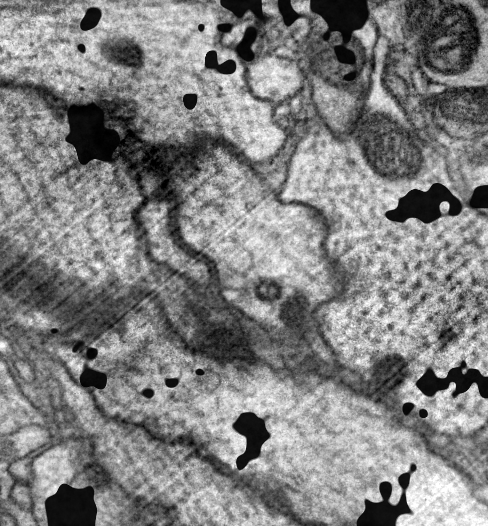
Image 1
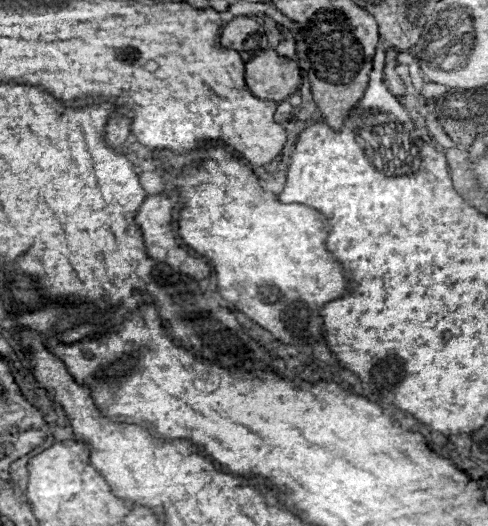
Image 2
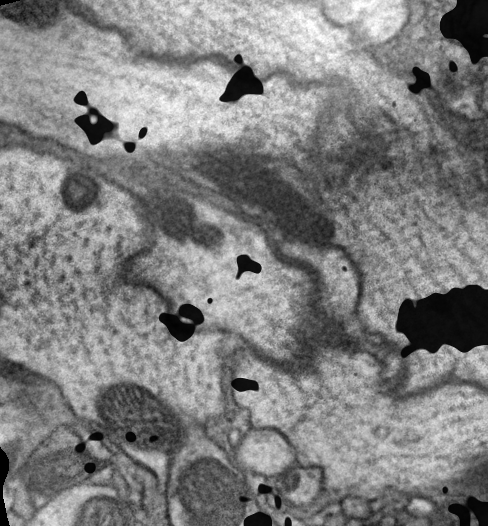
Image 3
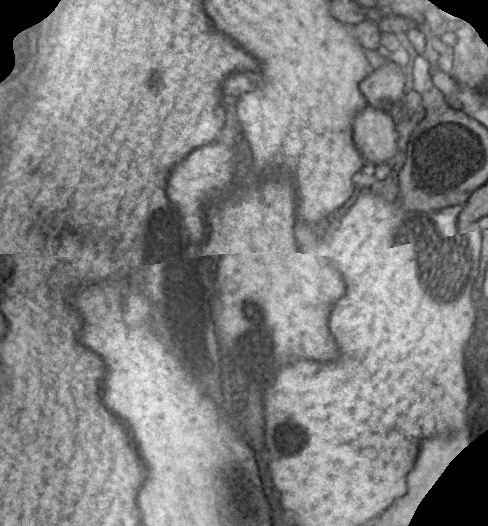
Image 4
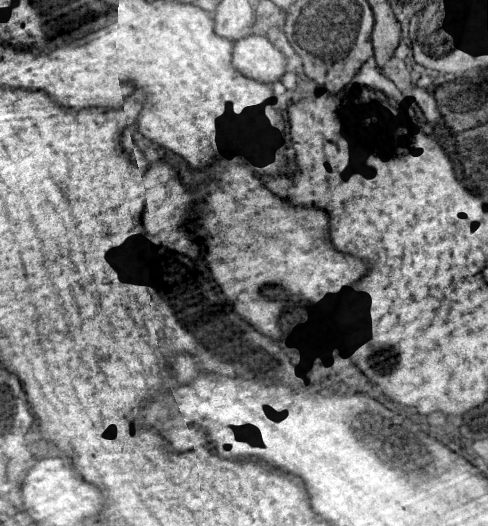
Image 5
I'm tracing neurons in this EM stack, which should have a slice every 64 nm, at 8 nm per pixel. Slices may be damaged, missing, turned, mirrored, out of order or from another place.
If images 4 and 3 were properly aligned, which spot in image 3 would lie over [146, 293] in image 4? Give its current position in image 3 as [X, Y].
[280, 154]

